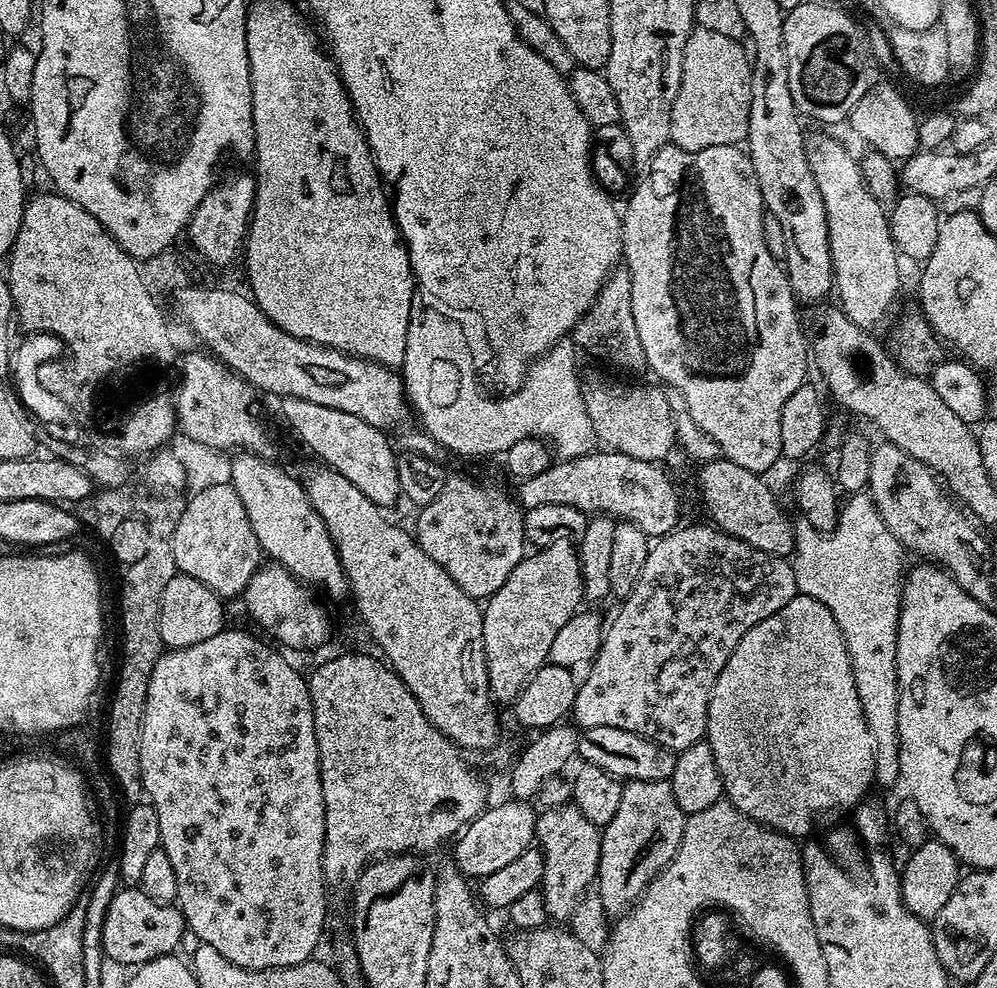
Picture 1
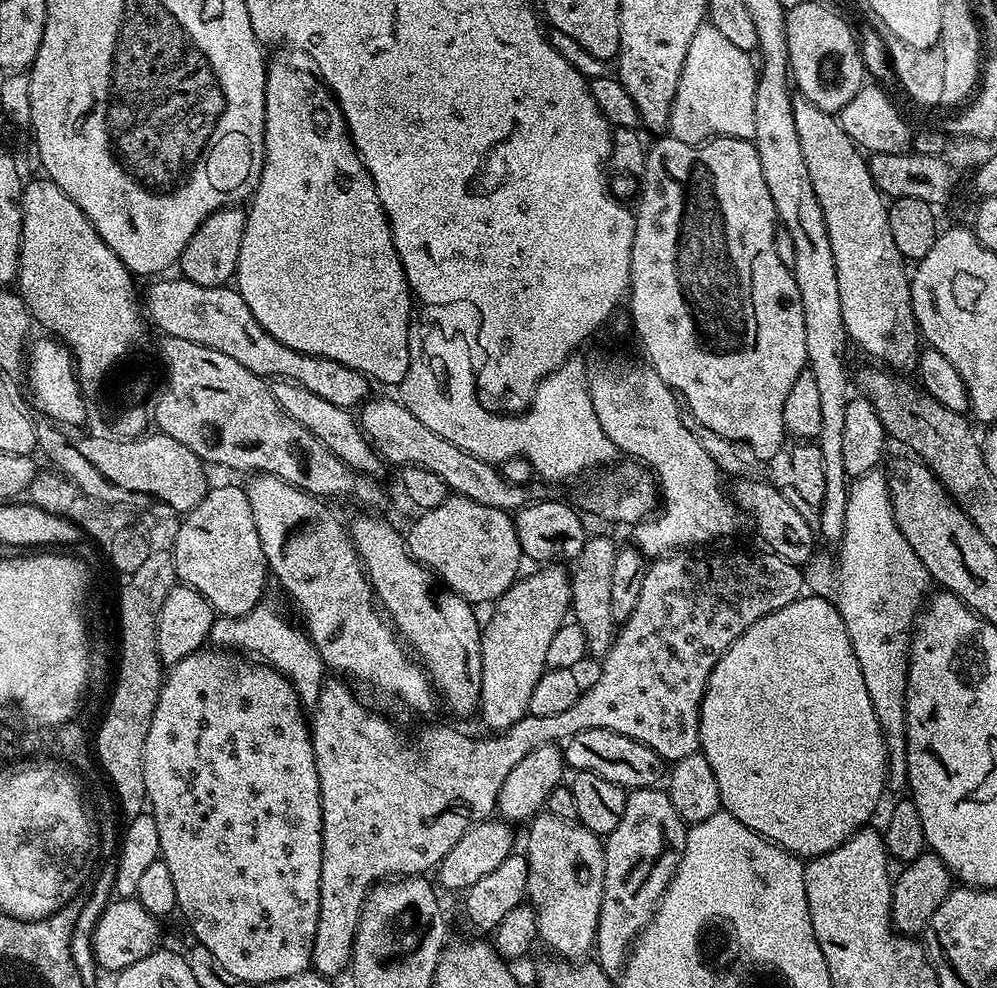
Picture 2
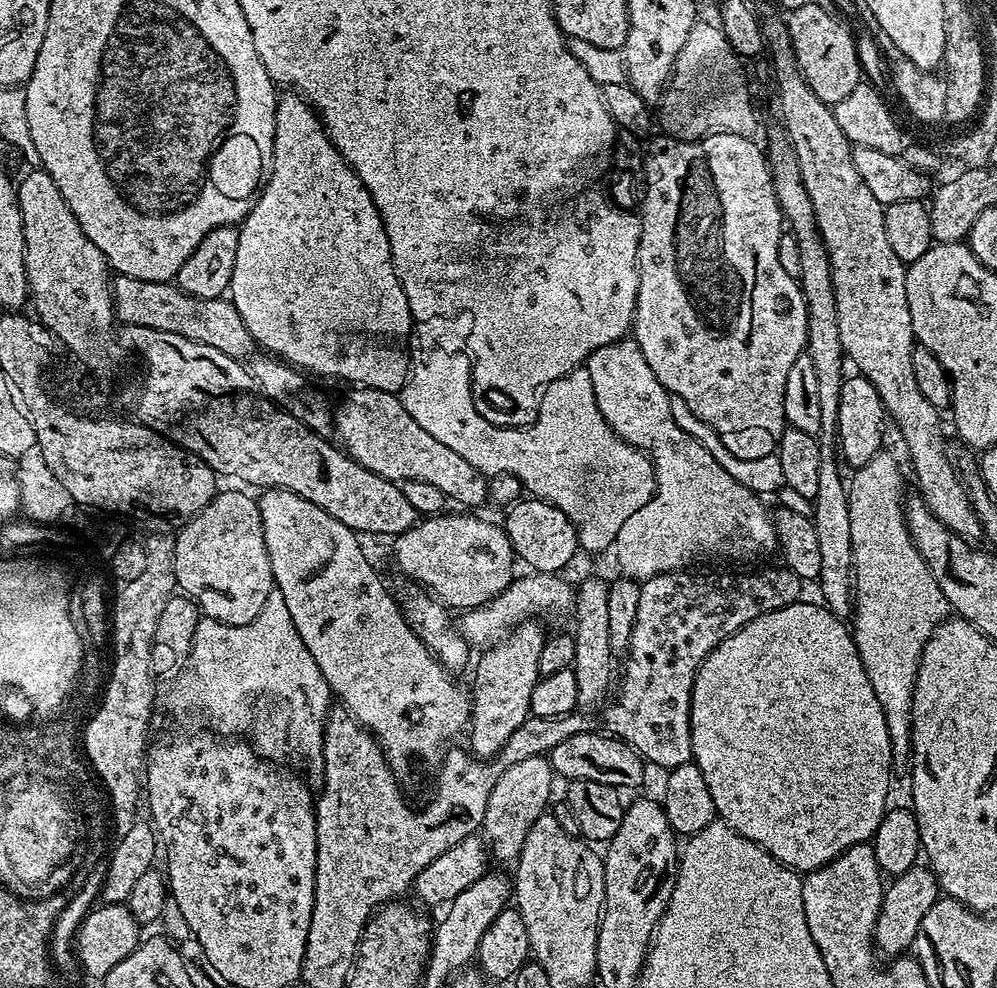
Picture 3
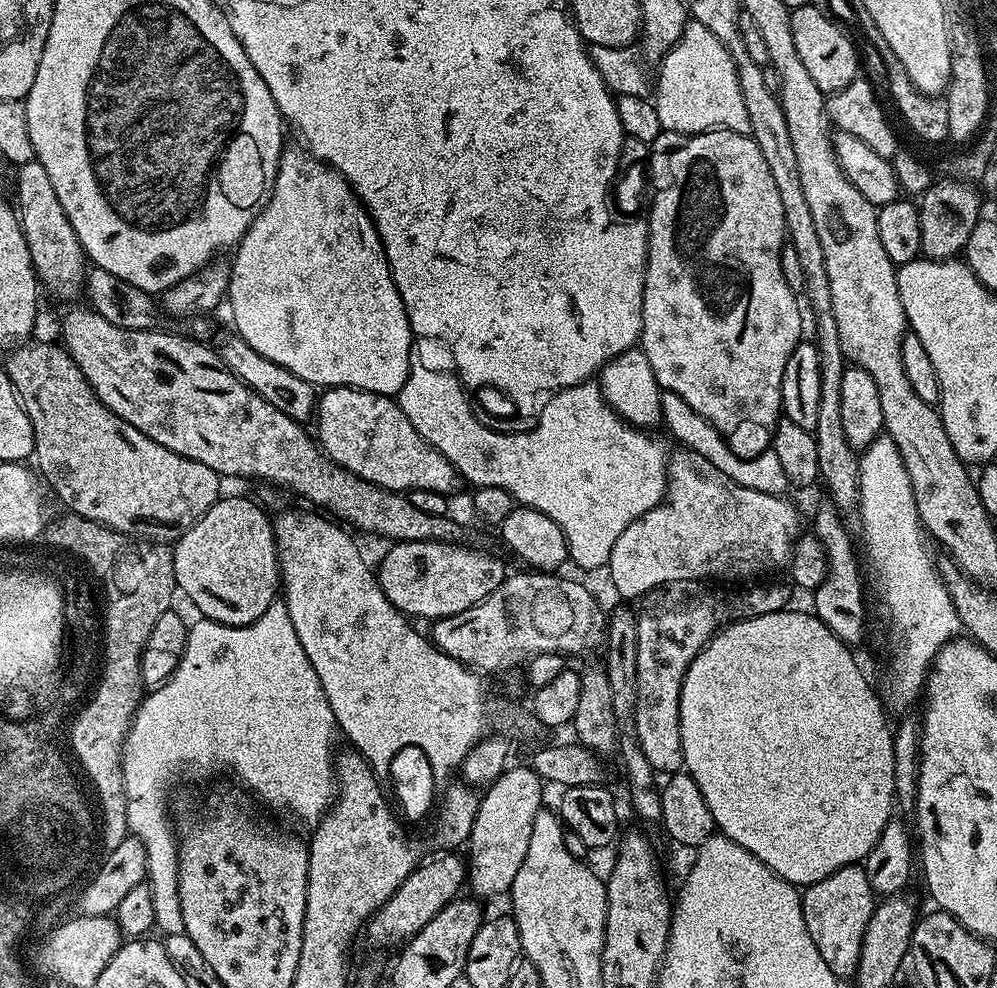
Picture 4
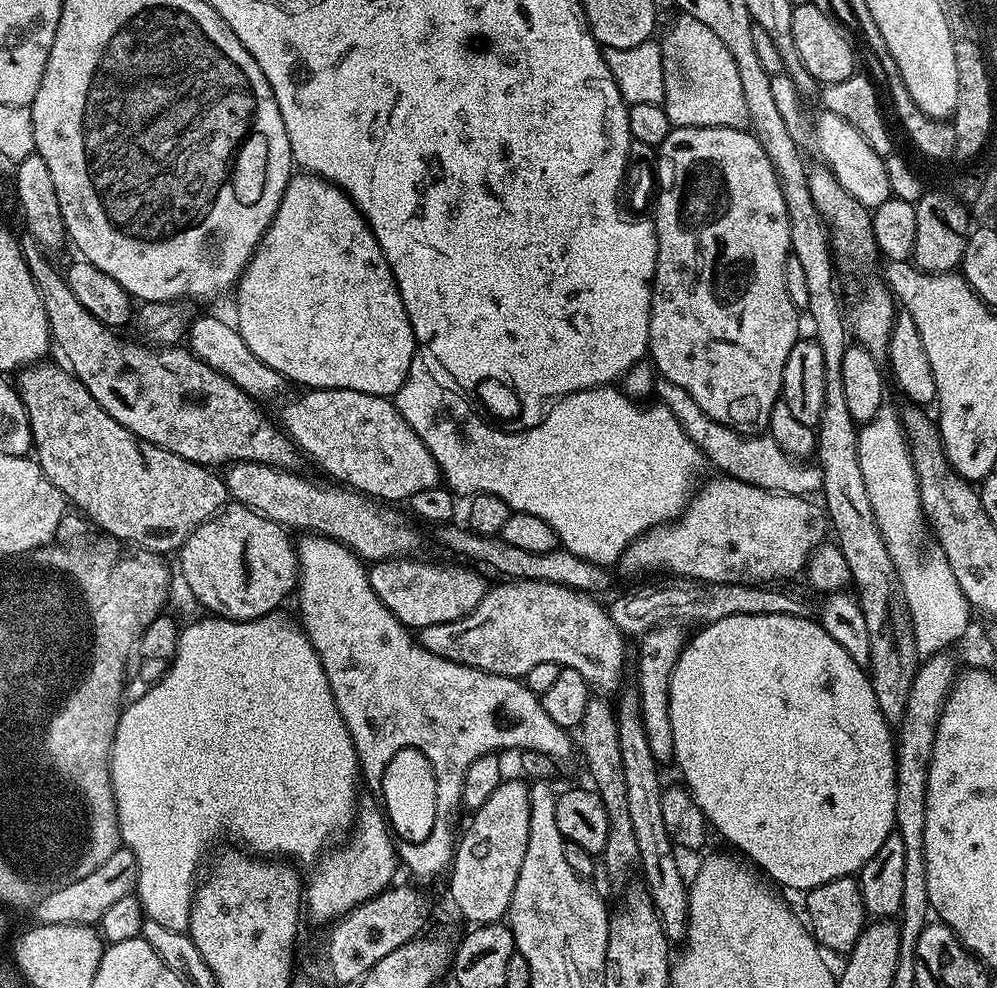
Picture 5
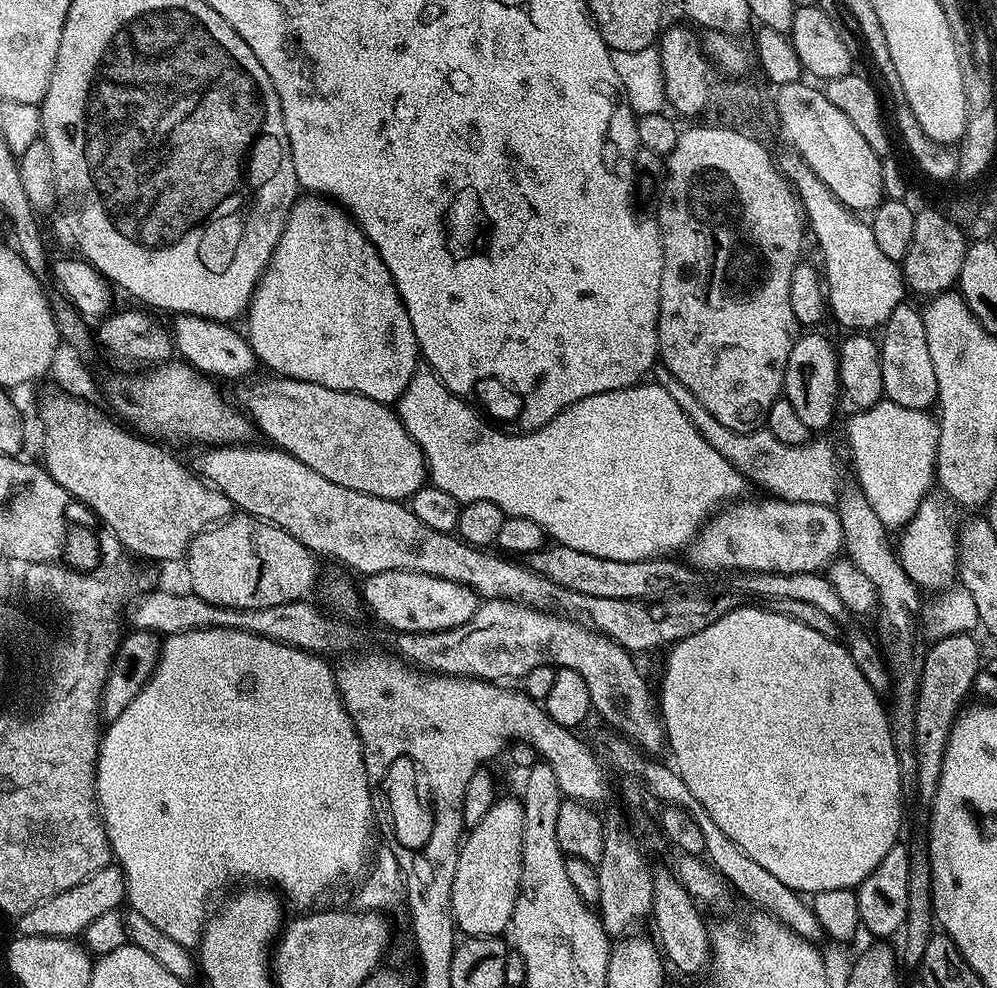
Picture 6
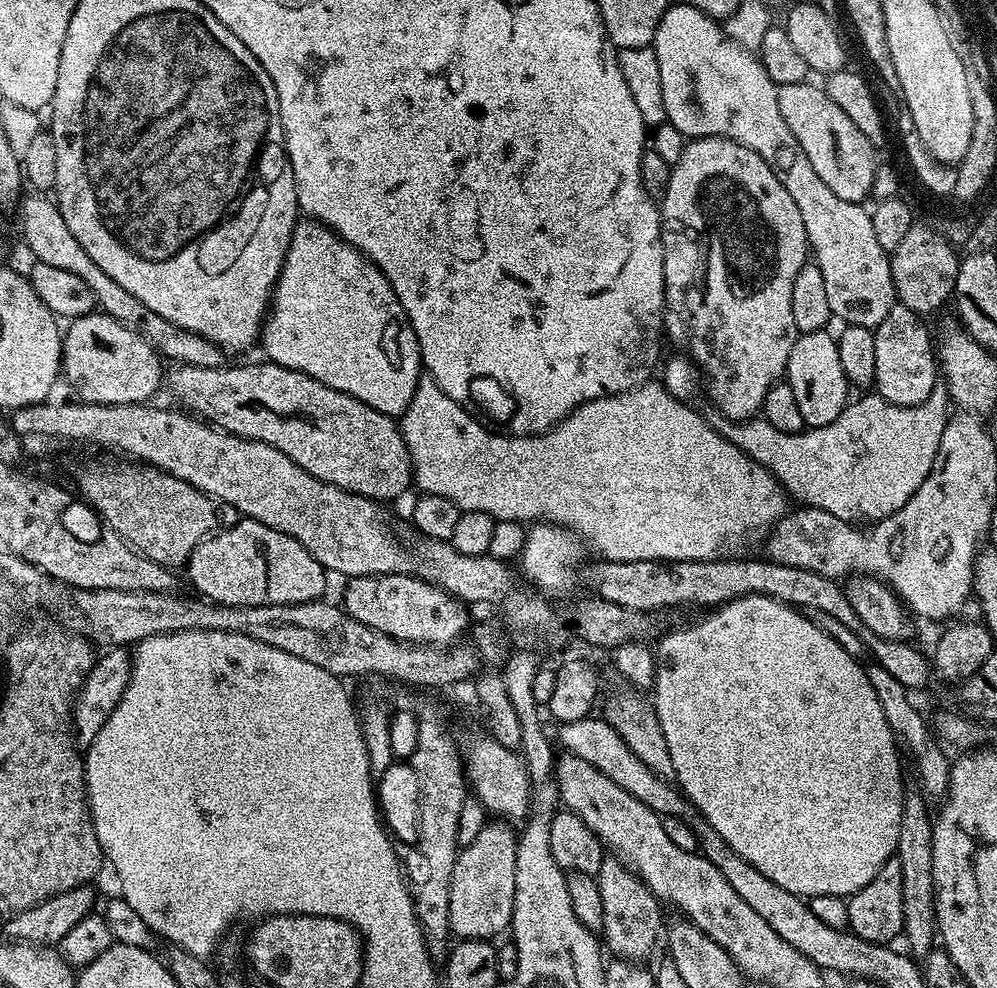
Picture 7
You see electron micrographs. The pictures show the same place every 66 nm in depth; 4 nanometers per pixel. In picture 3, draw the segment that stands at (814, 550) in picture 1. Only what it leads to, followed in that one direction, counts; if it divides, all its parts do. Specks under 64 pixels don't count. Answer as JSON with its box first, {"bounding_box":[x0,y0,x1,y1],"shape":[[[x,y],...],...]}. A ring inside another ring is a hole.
{"bounding_box":[847,450,950,786],"shape":[[[882,450],[851,475],[847,490],[856,589],[856,606],[850,620],[852,640],[862,658],[866,678],[874,686],[878,706],[882,706],[886,730],[890,730],[892,779],[897,785],[908,786],[912,783],[914,682],[922,650],[932,631],[949,619],[950,609],[908,532],[904,517],[906,491],[899,462],[888,450]]]}

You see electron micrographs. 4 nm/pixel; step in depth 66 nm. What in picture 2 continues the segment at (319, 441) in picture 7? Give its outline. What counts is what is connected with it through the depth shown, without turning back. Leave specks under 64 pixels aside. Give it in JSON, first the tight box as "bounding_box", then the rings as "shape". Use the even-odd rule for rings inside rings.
{"bounding_box":[358,399,530,513],"shape":[[[399,399],[374,400],[359,409],[358,423],[364,437],[372,443],[372,449],[380,455],[385,465],[422,466],[438,474],[438,478],[446,482],[449,493],[465,496],[482,506],[501,508],[506,513],[522,509],[530,503],[529,489],[525,485],[509,483],[500,475],[497,465],[474,458],[466,454],[466,450],[458,450],[458,446],[454,446],[454,442],[446,442],[446,438],[438,438],[438,434],[422,426],[422,422],[418,422],[418,418],[414,418],[414,414],[410,414],[410,410]]]}

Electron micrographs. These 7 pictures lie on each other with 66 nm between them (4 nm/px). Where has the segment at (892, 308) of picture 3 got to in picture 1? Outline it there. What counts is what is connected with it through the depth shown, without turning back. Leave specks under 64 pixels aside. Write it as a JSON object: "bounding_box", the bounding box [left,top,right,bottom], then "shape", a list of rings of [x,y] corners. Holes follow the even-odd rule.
{"bounding_box":[804,132,902,330],"shape":[[[816,132],[805,139],[804,145],[810,170],[816,175],[818,190],[826,206],[834,292],[840,295],[839,307],[859,328],[876,330],[887,318],[900,292],[902,260],[892,240],[888,212],[867,188],[859,159],[848,153],[842,141]]]}

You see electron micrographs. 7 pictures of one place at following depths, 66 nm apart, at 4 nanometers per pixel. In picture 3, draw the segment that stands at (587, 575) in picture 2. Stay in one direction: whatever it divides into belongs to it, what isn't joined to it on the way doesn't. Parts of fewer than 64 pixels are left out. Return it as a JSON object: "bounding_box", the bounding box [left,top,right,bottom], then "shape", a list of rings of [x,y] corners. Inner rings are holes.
{"bounding_box":[571,580,614,709],"shape":[[[584,580],[576,588],[576,632],[574,631],[574,662],[571,669],[576,674],[578,682],[577,709],[599,709],[605,703],[604,695],[612,684],[612,663],[614,657],[610,650],[610,633],[608,631],[606,598],[608,584],[600,580]]]}

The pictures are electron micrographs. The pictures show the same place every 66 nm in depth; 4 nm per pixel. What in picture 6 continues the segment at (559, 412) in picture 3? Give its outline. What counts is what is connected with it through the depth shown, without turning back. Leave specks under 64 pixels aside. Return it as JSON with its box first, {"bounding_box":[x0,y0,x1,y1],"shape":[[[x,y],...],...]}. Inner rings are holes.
{"bounding_box":[398,366,745,562],"shape":[[[420,366],[410,378],[404,393],[400,395],[398,415],[406,431],[414,438],[414,442],[418,442],[424,455],[427,479],[435,488],[446,490],[446,494],[451,494],[461,506],[474,502],[492,502],[501,508],[505,517],[521,516],[530,519],[537,523],[555,543],[561,544],[562,547],[570,547],[571,550],[581,551],[583,554],[592,554],[597,558],[614,559],[615,562],[634,562],[635,560],[649,560],[661,554],[676,554],[679,548],[680,551],[687,549],[717,509],[745,495],[744,475],[733,464],[726,462],[726,458],[722,458],[722,454],[718,454],[718,450],[714,450],[714,446],[710,446],[710,442],[706,442],[702,434],[698,434],[694,422],[690,422],[690,418],[682,414],[682,406],[678,406],[678,402],[670,398],[670,393],[662,390],[662,386],[654,382],[641,382],[633,384],[631,388],[587,396],[574,402],[569,408],[562,409],[560,413],[552,417],[549,424],[543,424],[541,428],[536,428],[532,432],[507,436],[504,433],[507,431],[493,426],[467,399],[457,396],[455,391],[449,388],[433,369]]]}

